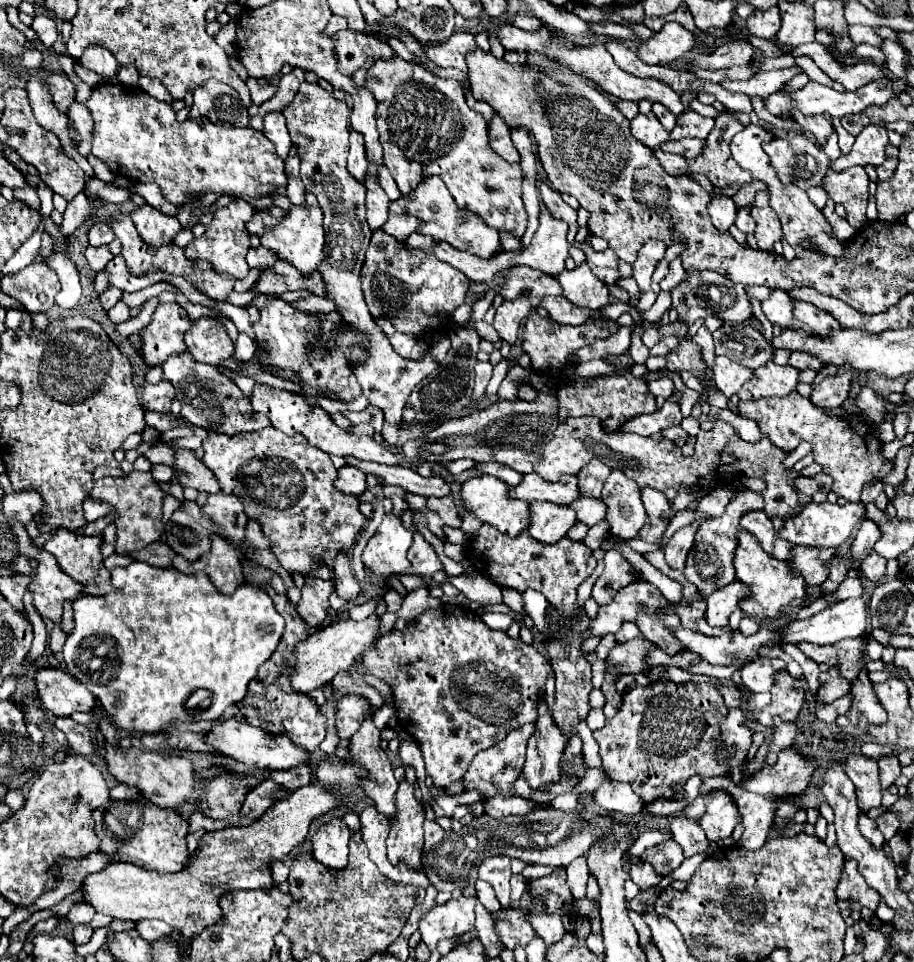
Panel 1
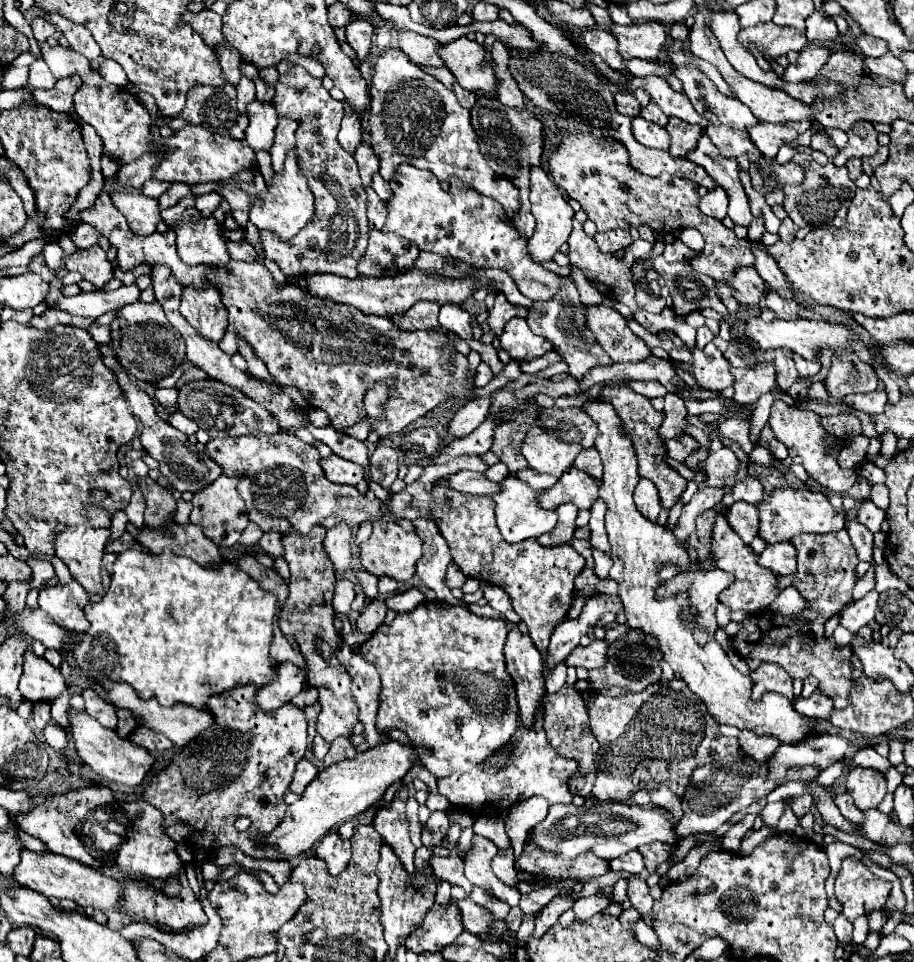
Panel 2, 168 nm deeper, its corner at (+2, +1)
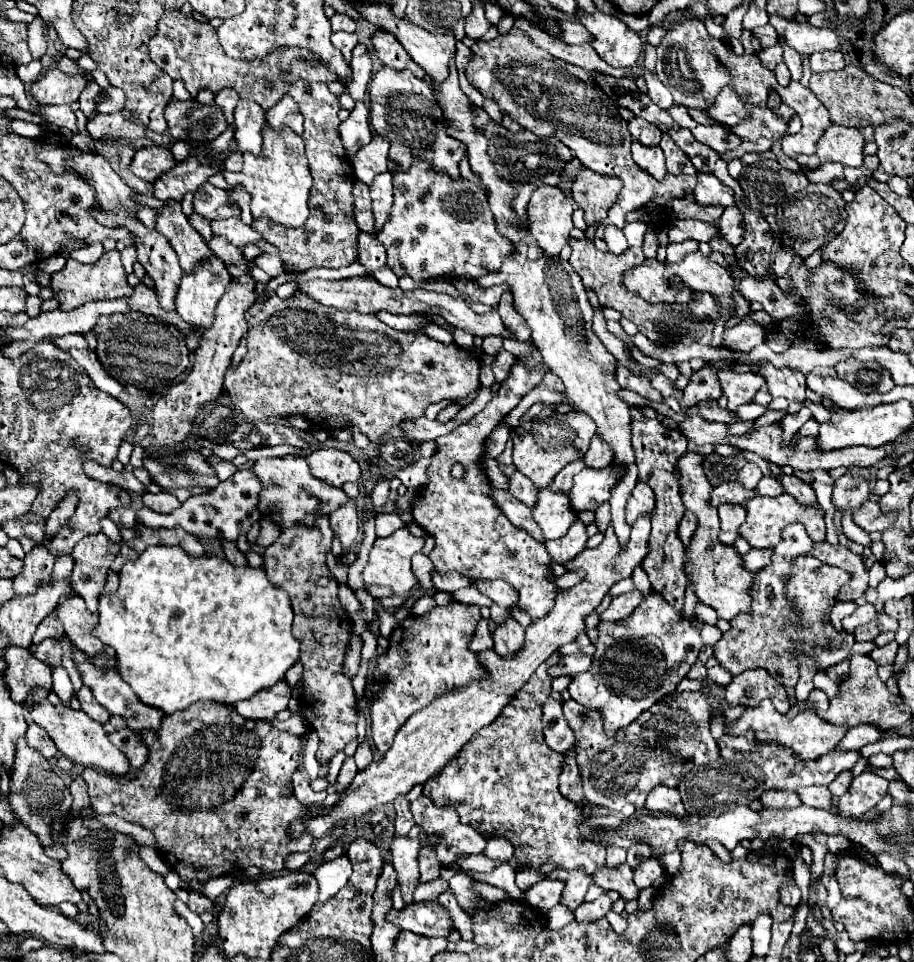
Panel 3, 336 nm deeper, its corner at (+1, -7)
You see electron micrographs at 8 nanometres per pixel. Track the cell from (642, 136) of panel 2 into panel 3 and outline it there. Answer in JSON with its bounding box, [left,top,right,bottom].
[631,140,667,180]

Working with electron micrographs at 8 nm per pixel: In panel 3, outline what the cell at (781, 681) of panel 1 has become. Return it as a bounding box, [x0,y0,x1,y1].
[725,668,787,707]

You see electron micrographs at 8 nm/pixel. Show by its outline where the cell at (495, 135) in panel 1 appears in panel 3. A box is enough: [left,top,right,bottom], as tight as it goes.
[529,186,573,256]

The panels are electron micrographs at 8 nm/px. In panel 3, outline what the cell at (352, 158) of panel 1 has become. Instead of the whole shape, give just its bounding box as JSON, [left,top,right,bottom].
[339,102,371,156]

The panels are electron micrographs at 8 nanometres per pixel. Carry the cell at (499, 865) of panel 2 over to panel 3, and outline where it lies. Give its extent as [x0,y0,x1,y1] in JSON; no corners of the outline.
[485,838,513,864]

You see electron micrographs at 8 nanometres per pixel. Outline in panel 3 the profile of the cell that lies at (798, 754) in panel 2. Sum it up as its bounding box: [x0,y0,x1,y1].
[839,724,883,752]

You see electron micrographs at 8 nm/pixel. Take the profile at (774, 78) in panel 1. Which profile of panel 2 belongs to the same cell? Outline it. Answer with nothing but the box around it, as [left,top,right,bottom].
[780,42,830,82]

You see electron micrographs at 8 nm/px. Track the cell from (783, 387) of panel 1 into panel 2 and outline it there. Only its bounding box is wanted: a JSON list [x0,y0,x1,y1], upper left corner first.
[732,362,776,404]

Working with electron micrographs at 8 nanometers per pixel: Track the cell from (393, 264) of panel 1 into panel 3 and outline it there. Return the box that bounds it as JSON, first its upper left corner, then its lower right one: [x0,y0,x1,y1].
[357,232,385,272]

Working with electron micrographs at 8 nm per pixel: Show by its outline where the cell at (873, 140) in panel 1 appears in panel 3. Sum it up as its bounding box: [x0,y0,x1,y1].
[795,124,865,168]

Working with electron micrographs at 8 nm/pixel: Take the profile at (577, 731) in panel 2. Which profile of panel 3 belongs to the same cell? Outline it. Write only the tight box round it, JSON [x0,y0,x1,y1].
[559,748,583,804]

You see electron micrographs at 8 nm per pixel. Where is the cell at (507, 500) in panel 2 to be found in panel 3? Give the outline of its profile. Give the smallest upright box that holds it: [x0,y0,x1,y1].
[533,488,577,540]

